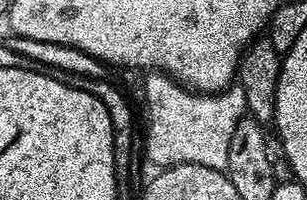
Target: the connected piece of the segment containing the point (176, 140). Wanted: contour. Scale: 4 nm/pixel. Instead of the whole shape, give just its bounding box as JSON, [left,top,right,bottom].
[143,71,246,170]

